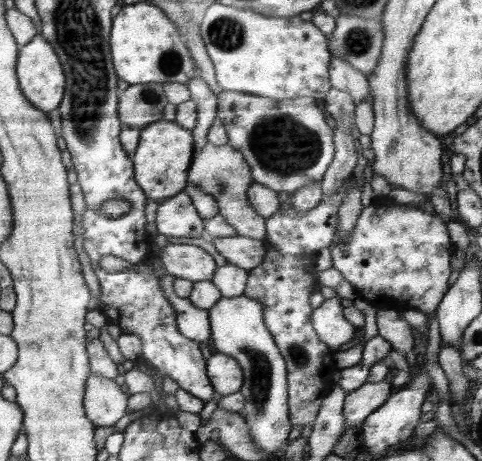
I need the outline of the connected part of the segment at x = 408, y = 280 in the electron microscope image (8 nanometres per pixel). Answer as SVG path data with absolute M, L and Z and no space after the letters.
M372 203L361 211L344 247L340 250L334 249L330 255L332 268L342 273L344 279L356 288L356 295L362 293L374 304L396 309L400 313L409 309L432 313L439 307L438 303L443 301L444 293L448 291L452 253L454 245L450 241L446 225L440 219L432 219L432 215L429 212L424 213L422 207L417 207L416 204L408 207L408 204L390 203L390 207L380 213Z

